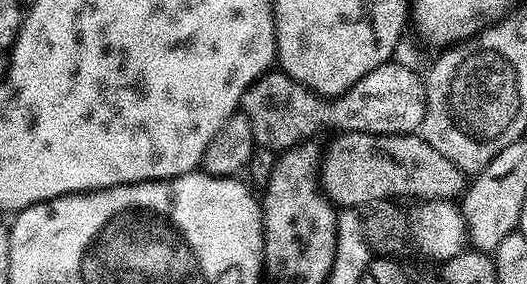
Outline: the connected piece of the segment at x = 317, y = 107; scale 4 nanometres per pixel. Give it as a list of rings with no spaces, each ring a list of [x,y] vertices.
[[[270,70],[255,79],[242,94],[241,111],[249,117],[253,126],[255,143],[265,149],[287,150],[302,138],[314,136],[314,132],[321,126],[324,118],[323,102],[316,94],[308,91],[301,82],[291,78],[289,73],[282,70]]]

